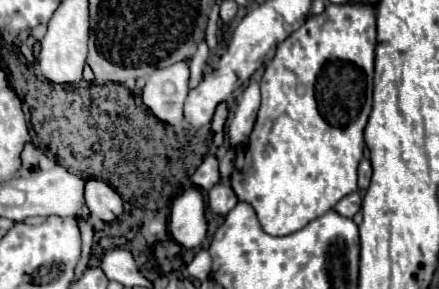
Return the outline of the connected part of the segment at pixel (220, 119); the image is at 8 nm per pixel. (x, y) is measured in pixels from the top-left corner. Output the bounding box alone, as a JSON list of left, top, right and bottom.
[211,103,229,147]

